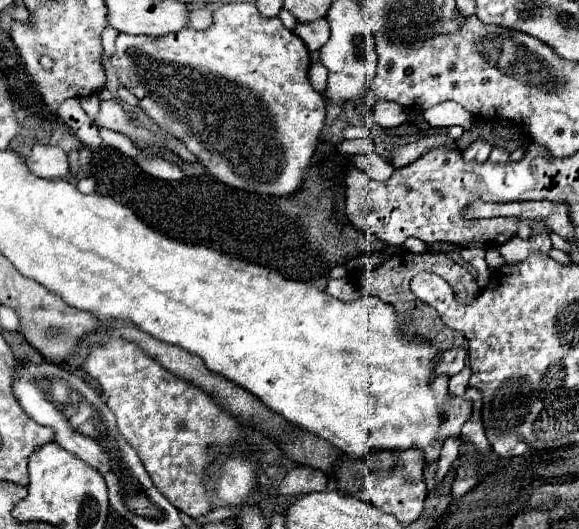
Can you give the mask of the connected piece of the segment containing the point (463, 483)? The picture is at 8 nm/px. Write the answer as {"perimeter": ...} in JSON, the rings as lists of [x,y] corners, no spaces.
{"perimeter":[[[470,476],[470,478],[464,478],[464,480],[456,480],[454,488],[452,488],[452,498],[464,496],[472,486],[476,486],[476,482],[478,482],[476,476]]]}

